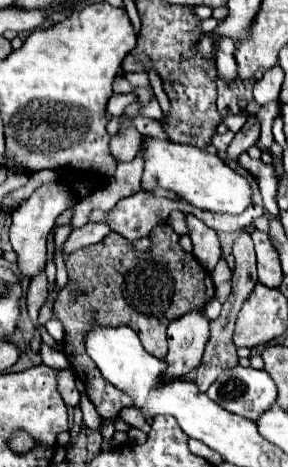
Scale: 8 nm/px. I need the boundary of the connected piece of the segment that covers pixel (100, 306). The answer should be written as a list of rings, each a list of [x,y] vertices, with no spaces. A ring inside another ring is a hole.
[[[159,223],[151,233],[151,247],[147,253],[141,253],[119,233],[109,233],[103,241],[77,249],[67,257],[69,283],[57,295],[53,305],[53,315],[65,327],[65,355],[75,369],[75,375],[85,383],[87,397],[99,411],[103,419],[117,417],[123,407],[131,407],[133,401],[115,385],[105,381],[99,369],[93,365],[83,345],[83,329],[87,319],[95,319],[105,327],[127,325],[131,327],[143,347],[163,359],[167,355],[167,325],[181,315],[205,307],[215,297],[215,285],[211,273],[193,257],[179,247],[179,235],[171,225]],[[77,283],[77,295],[71,299],[71,285]]]

